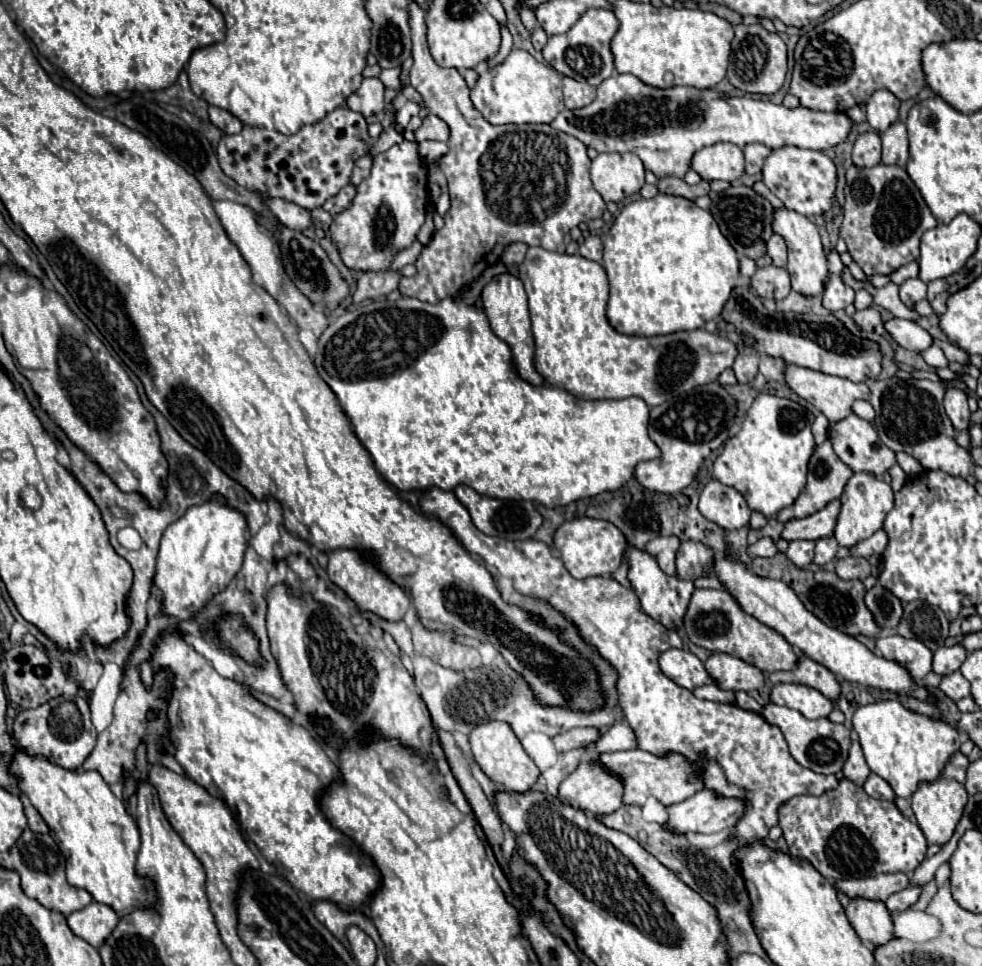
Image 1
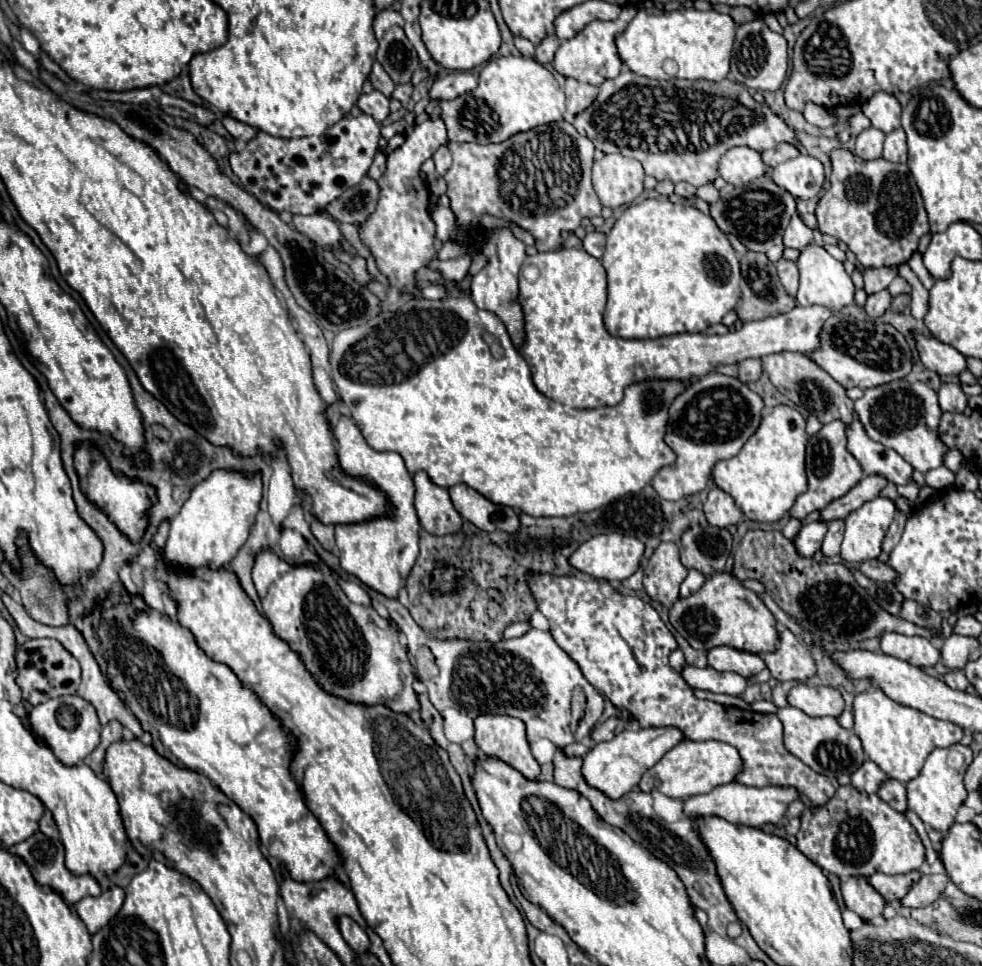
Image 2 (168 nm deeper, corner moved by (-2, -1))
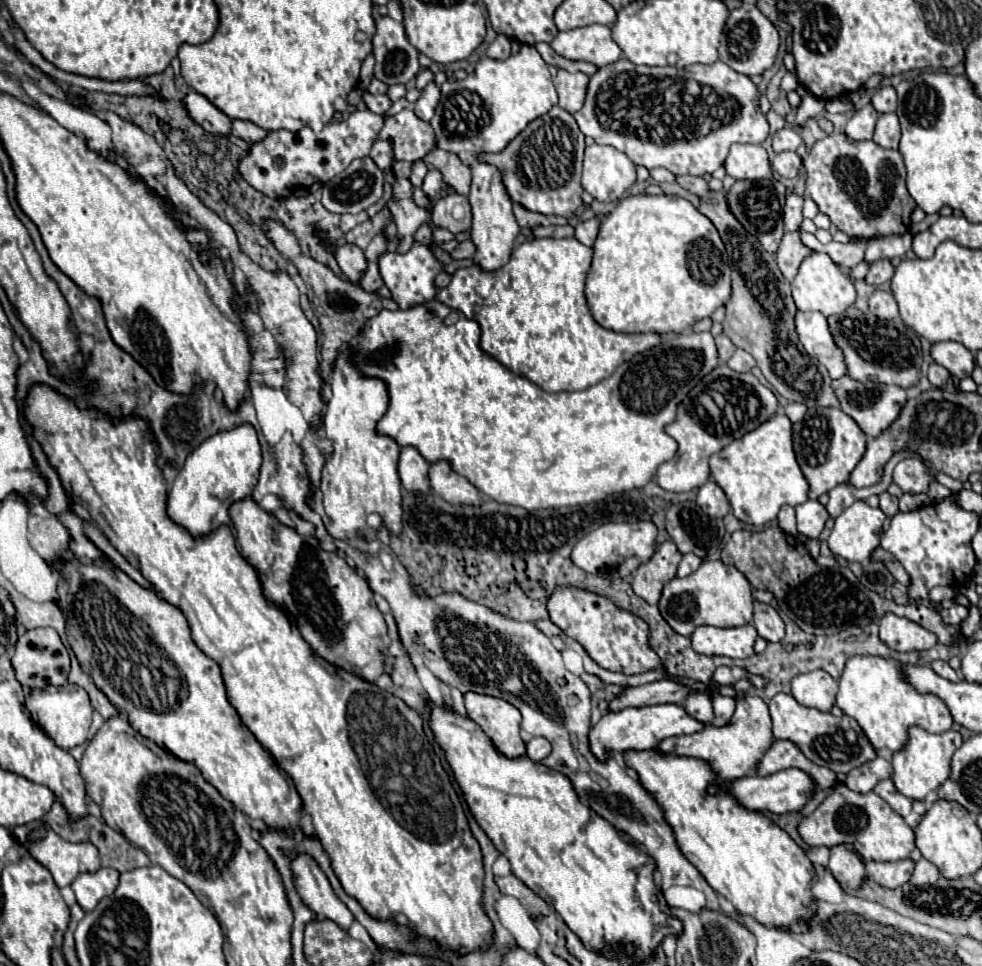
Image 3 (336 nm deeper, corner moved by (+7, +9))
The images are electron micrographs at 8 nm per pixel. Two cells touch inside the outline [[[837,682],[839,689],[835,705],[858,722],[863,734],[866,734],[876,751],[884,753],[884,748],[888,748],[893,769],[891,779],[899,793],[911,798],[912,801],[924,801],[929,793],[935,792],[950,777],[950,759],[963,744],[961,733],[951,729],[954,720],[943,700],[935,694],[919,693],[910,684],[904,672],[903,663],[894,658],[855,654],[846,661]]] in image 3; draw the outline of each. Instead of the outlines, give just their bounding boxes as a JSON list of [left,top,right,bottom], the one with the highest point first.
[[835,654,954,754],[889,726,962,801]]

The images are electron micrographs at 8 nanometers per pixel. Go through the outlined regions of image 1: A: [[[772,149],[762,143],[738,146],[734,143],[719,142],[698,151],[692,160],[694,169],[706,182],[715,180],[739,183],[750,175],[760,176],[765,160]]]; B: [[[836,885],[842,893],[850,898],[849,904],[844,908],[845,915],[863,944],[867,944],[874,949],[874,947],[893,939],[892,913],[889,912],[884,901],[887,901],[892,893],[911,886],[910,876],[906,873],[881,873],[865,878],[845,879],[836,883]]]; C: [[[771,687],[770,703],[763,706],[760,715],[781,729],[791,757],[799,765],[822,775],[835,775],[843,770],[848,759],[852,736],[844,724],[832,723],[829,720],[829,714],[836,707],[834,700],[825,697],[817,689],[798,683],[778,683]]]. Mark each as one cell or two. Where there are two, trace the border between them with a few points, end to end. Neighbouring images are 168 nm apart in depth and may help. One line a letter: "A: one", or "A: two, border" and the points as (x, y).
A: two, border (743, 147), (745, 173), (747, 176)
B: two, border (850, 898), (860, 896), (883, 902)
C: two, border (770, 703), (775, 702), (798, 710), (806, 718), (827, 718)

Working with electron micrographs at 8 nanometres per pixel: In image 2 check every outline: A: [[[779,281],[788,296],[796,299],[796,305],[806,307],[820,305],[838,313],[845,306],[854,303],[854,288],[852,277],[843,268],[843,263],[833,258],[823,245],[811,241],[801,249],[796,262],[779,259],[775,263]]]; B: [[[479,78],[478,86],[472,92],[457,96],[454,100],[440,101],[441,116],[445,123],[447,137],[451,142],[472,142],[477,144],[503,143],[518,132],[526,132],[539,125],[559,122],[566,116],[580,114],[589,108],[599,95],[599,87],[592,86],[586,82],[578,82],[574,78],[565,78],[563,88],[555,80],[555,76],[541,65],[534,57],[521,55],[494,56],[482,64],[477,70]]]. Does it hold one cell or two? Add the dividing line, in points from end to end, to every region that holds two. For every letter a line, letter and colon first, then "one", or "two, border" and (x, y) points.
A: two, border (796, 262), (795, 265), (799, 276), (795, 296)
B: two, border (563, 88), (565, 112), (567, 115)

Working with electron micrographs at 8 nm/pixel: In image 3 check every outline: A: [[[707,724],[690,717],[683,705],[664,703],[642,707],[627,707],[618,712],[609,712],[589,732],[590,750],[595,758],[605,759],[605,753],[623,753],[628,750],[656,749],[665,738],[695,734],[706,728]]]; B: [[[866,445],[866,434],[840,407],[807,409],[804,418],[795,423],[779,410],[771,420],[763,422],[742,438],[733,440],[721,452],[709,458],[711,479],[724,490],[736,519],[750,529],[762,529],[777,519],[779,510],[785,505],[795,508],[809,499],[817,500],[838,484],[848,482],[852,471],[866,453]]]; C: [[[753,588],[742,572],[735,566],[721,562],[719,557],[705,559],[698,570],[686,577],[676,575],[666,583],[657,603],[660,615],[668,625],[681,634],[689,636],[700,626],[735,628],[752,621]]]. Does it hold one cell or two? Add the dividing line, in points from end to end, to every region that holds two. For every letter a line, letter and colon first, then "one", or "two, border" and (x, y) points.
A: one
B: two, border (793, 423), (791, 425), (793, 452), (795, 460), (808, 482), (809, 498)
C: one

